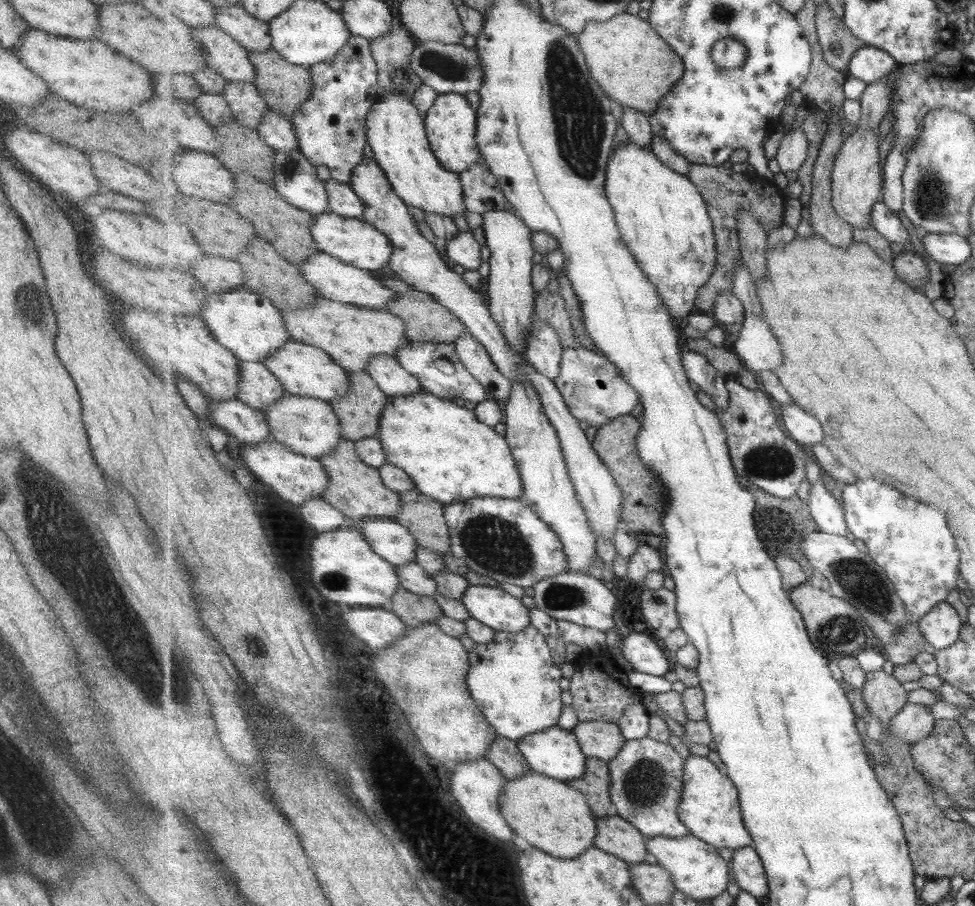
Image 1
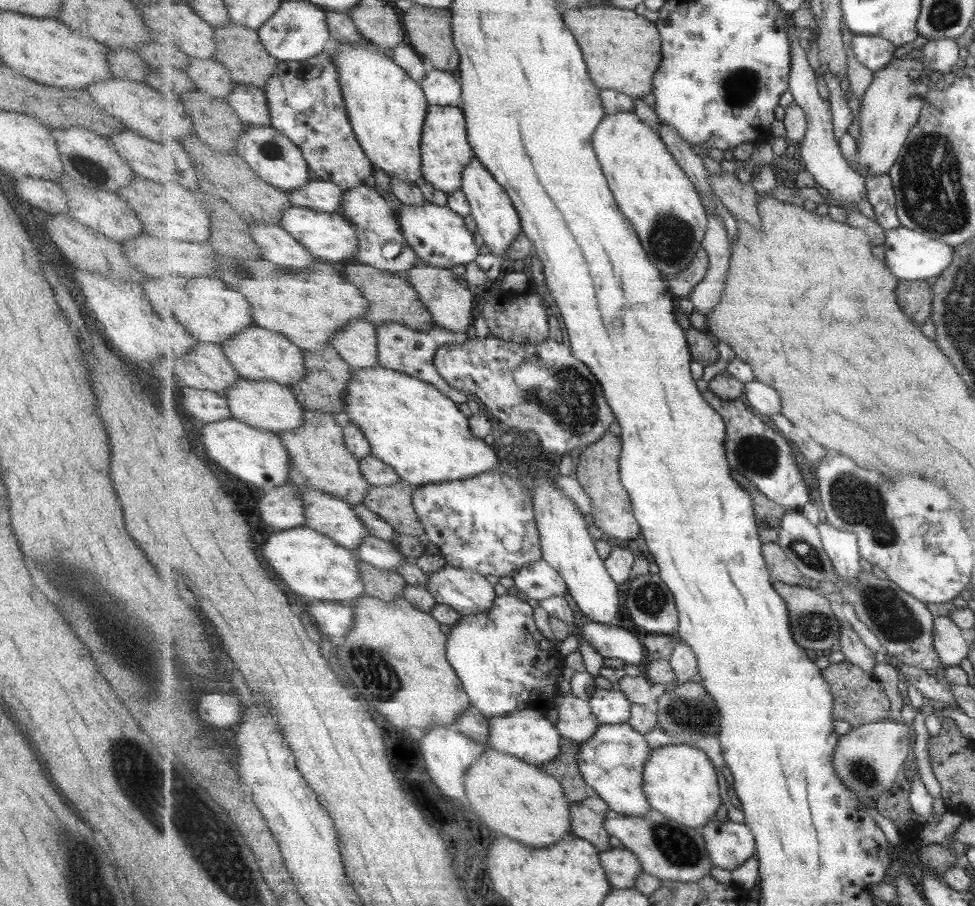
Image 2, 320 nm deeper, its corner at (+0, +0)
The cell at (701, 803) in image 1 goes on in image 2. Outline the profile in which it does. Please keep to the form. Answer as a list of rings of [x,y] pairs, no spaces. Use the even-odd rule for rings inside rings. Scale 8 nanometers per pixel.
[[[693,744],[662,746],[647,759],[643,792],[653,809],[687,826],[704,828],[721,808],[716,768],[710,756]]]

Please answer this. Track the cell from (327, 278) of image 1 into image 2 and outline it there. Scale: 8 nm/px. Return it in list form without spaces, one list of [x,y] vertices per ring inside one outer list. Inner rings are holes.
[[[252,224],[255,242],[263,260],[271,261],[287,269],[306,269],[312,267],[319,258],[315,258],[291,233],[281,225]]]

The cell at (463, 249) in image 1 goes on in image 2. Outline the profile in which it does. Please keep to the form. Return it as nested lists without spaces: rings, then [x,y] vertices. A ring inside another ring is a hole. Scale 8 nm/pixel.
[[[427,201],[422,205],[401,203],[395,210],[399,223],[403,226],[406,242],[423,262],[434,267],[450,269],[453,266],[469,264],[479,256],[479,246],[475,235],[465,224],[465,218],[455,212],[448,204],[438,205]]]

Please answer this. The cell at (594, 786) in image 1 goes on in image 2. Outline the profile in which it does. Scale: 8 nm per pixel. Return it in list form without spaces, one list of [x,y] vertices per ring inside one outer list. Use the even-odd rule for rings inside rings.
[[[563,737],[559,754],[551,762],[542,764],[541,770],[557,779],[572,801],[582,801],[593,793],[581,773],[578,763],[580,744],[576,740]]]

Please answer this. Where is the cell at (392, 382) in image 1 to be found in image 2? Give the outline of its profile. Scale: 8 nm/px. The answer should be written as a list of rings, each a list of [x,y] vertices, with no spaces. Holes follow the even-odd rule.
[[[365,318],[351,319],[330,340],[352,368],[379,365],[378,329]]]

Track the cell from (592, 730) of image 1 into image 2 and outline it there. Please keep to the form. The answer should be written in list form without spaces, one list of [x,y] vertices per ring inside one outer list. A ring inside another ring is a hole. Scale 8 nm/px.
[[[559,692],[557,697],[558,721],[556,727],[563,737],[576,740],[579,744],[590,739],[601,726],[594,715],[591,703],[577,698],[573,692]]]

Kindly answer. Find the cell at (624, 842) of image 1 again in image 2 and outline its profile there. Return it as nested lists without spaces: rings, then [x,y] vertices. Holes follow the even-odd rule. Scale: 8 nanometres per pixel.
[[[593,792],[585,800],[572,801],[570,807],[572,831],[591,841],[601,853],[611,850],[610,832],[607,832],[604,825],[606,816],[611,812],[607,801]]]

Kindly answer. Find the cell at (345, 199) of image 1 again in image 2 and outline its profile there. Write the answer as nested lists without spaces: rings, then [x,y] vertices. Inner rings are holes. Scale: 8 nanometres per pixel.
[[[316,179],[307,186],[289,193],[291,202],[298,207],[307,207],[328,213],[341,212],[345,192],[334,183]]]

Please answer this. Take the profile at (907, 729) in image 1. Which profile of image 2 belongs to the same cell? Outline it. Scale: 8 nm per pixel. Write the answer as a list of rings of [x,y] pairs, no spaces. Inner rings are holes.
[[[890,718],[883,722],[853,727],[847,734],[839,737],[833,755],[833,769],[841,783],[850,788],[860,800],[873,804],[881,794],[889,792],[895,786],[897,778],[911,760],[913,740],[910,725],[897,723]]]

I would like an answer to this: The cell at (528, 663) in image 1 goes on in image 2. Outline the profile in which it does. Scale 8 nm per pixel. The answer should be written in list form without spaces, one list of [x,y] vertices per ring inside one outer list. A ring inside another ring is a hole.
[[[508,594],[497,595],[487,612],[462,615],[448,634],[448,661],[463,681],[472,706],[479,708],[488,719],[505,716],[519,709],[535,709],[545,715],[556,708],[558,680],[565,666],[565,657],[535,626],[533,607],[534,604],[528,599]]]

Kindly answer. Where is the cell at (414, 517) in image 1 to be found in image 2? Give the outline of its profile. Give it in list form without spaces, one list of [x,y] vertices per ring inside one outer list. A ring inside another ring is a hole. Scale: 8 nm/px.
[[[394,485],[370,486],[364,504],[388,522],[397,533],[425,536],[424,524],[420,521],[413,504],[413,489]]]

